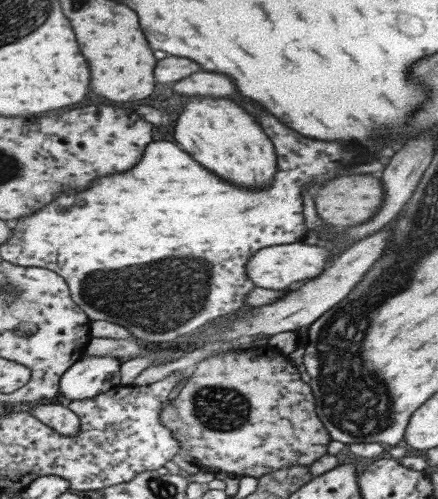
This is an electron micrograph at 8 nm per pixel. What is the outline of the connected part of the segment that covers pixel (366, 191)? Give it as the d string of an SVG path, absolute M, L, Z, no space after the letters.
M367 174L341 176L341 178L335 178L329 184L325 184L317 192L315 200L317 200L317 210L325 222L335 226L357 226L367 222L369 218L373 218L373 214L377 212L381 200L383 200L383 190L381 190L381 182Z

